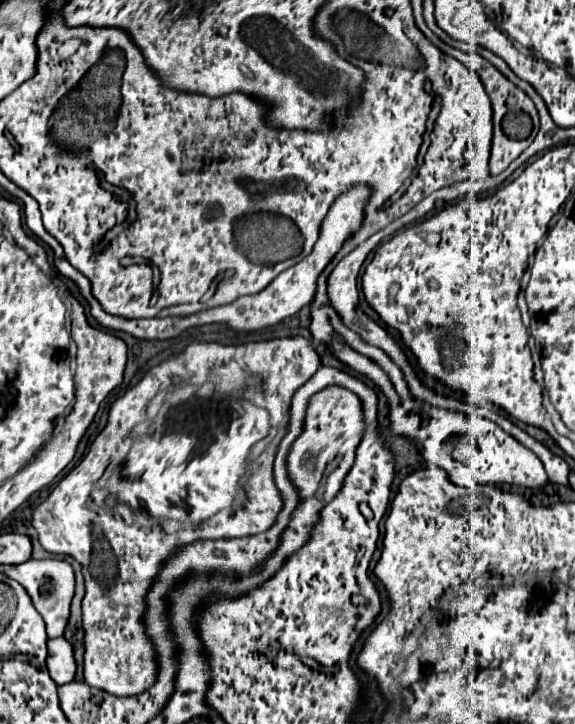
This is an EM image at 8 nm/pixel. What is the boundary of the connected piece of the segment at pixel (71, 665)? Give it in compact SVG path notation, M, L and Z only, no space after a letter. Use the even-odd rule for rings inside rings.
M65 637L49 639L49 657L47 657L47 669L51 673L51 679L57 685L71 683L75 679L77 663L73 657L73 647L65 641Z

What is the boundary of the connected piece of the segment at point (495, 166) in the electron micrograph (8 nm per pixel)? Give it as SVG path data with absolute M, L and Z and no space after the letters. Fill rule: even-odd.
M485 61L485 65L481 65L477 73L481 73L481 81L493 105L493 145L491 145L489 171L491 175L499 175L511 165L513 159L517 159L533 143L535 133L539 129L539 115L533 101L515 83L511 83L503 73L497 73L497 69L489 65L489 61Z

